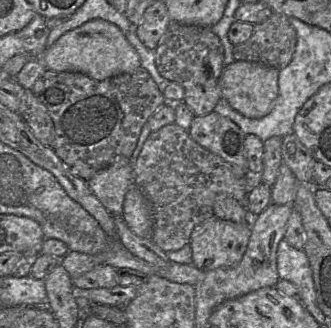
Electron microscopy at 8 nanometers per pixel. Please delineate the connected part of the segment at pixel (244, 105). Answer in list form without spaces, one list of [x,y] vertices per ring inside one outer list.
[[[234,61],[224,67],[219,80],[221,97],[247,118],[259,119],[269,114],[278,96],[279,71],[257,62]]]

